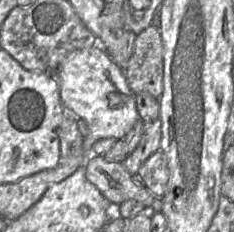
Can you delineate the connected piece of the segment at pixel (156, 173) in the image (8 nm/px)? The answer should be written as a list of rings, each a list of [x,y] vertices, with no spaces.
[[[162,150],[153,153],[139,168],[136,177],[146,189],[163,197],[169,181],[167,156]]]

